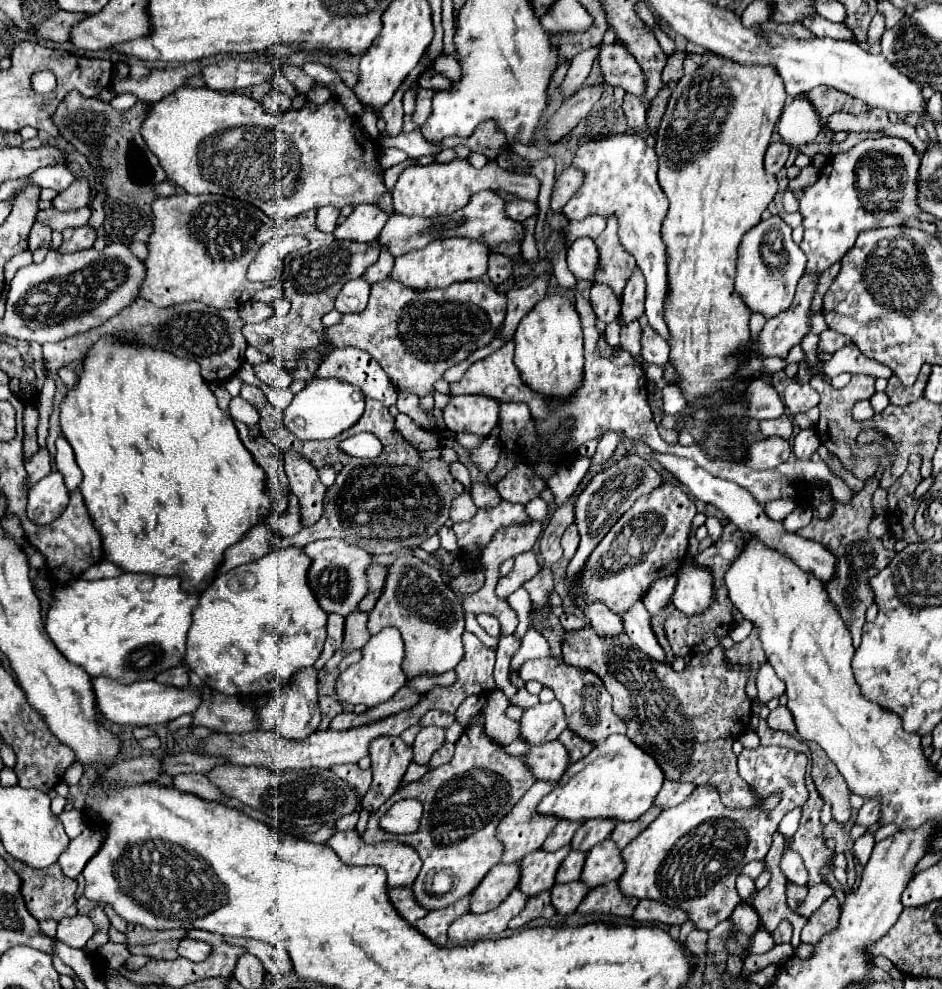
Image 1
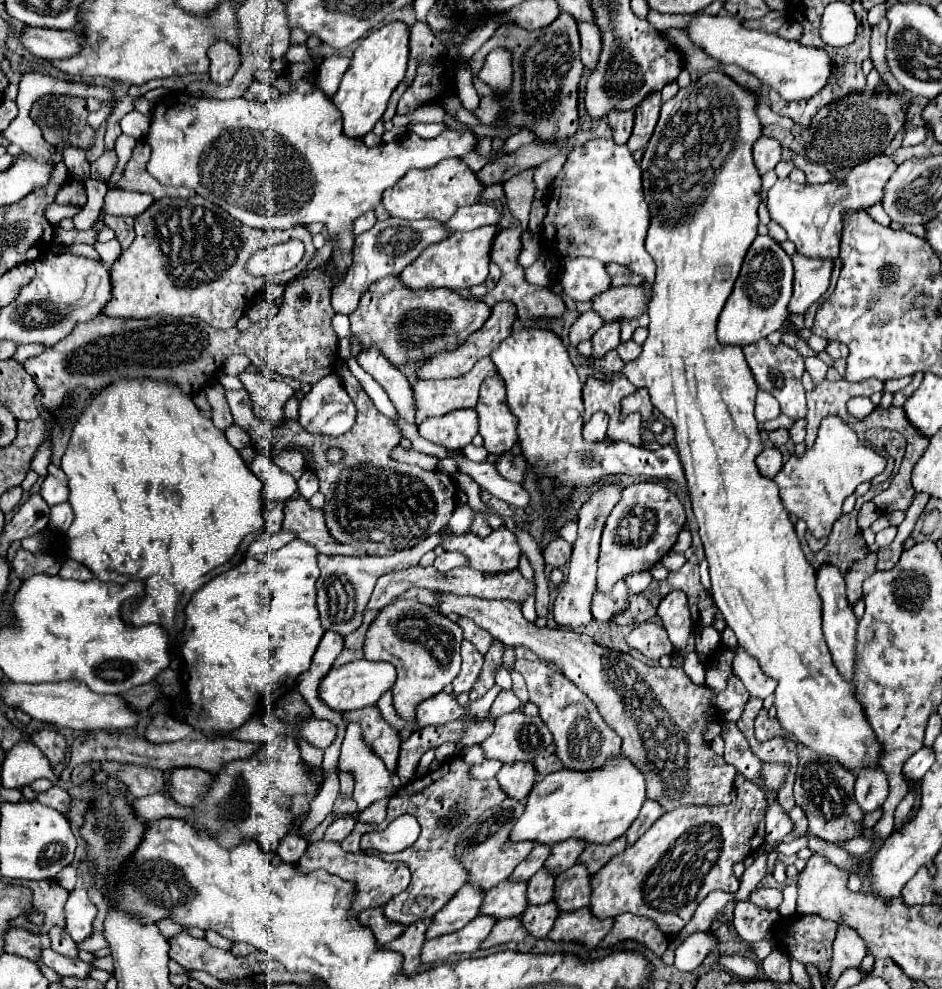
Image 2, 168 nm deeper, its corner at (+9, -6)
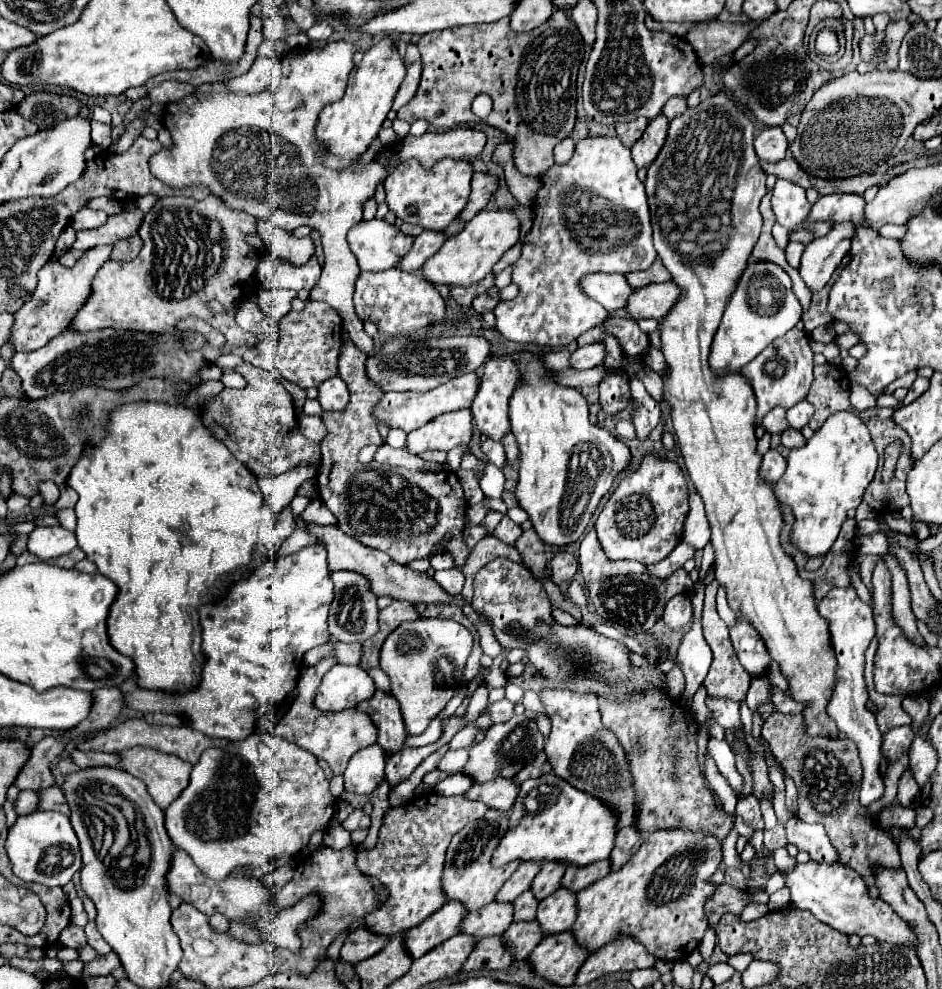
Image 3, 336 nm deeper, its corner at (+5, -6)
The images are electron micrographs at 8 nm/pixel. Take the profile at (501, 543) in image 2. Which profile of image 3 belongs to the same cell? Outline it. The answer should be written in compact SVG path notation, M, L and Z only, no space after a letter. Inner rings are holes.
M504 515L502 521L498 523L498 527L494 529L494 537L498 537L500 541L504 541L508 545L514 545L514 541L520 537L520 533L522 533L522 529L514 521L510 521L508 515Z

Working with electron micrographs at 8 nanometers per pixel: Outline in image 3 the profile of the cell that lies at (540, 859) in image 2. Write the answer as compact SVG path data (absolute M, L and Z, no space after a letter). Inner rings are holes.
M530 863L520 865L512 873L512 877L502 885L502 889L496 895L496 901L498 903L512 903L518 895L522 895L524 891L530 889L530 883L532 883L536 871L538 871L538 867L530 867Z

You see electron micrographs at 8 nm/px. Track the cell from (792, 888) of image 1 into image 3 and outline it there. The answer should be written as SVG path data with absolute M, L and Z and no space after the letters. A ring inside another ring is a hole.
M718 885L712 897L704 903L704 911L708 917L708 923L714 927L724 913L740 913L748 901L758 901L766 903L768 895L764 891L754 891L754 893L742 893L736 887L730 885Z

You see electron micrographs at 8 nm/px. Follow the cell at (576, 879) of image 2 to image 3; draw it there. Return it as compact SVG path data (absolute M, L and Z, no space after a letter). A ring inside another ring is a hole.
M558 889L540 901L536 919L542 927L542 935L558 935L568 931L576 919L576 895L566 889Z

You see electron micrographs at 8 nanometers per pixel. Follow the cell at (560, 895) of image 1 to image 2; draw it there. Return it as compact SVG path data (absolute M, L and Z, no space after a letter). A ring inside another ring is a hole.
M554 901L544 903L544 905L530 905L522 913L522 923L526 925L530 935L534 935L536 939L544 939L554 927L554 921L558 919L558 915L560 911Z

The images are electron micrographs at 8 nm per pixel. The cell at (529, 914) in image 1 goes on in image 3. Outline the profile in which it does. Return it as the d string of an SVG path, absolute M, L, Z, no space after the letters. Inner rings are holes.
M480 939L474 945L474 951L470 953L468 961L462 965L462 971L478 971L478 969L490 969L500 971L506 969L512 963L512 955L502 947L502 939Z

